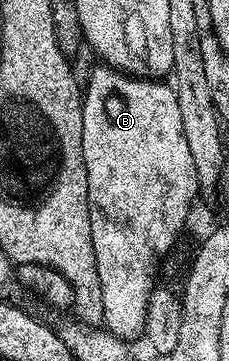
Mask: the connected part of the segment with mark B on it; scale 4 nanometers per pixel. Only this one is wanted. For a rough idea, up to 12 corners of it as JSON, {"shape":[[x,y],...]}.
{"shape":[[169,82],[82,96],[105,330],[146,329],[200,195]]}

